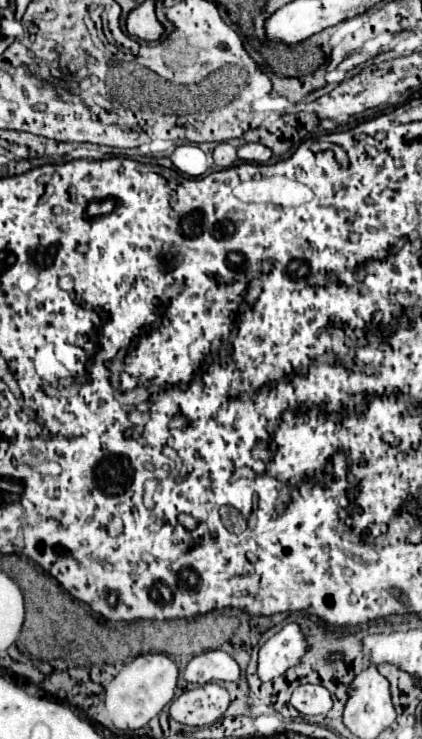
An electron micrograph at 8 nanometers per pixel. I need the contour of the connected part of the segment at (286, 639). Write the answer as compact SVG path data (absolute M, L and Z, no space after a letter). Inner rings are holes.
M294 623L286 624L280 632L276 632L258 652L258 676L262 682L274 680L282 676L288 668L298 666L306 646L310 648L308 640L304 642L296 632L300 628Z

